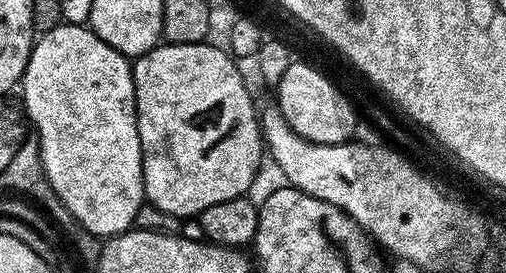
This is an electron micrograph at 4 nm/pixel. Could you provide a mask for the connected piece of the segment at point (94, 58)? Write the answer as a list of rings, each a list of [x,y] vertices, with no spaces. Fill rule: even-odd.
[[[63,24],[35,41],[20,83],[21,90],[26,101],[25,113],[33,129],[34,126],[38,129],[36,146],[40,151],[40,166],[42,162],[46,173],[45,181],[70,210],[79,227],[99,236],[113,236],[131,229],[146,192],[142,183],[142,149],[131,59],[116,52],[112,44],[104,44],[89,25]]]

